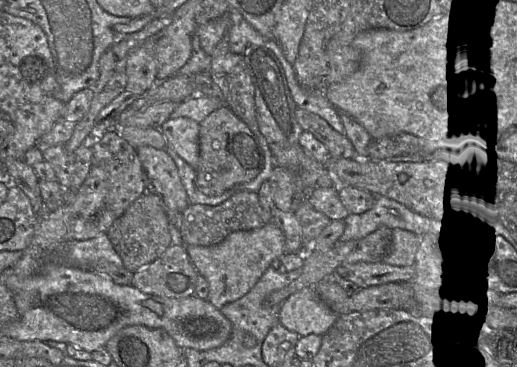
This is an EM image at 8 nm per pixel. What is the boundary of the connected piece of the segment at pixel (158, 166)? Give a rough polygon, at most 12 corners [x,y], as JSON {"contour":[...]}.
{"contour":[[150,146],[136,152],[166,208],[190,203],[172,158]]}

